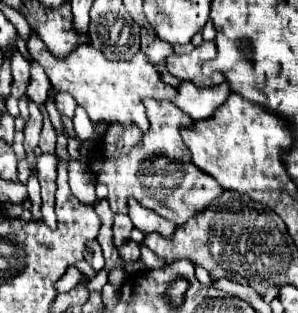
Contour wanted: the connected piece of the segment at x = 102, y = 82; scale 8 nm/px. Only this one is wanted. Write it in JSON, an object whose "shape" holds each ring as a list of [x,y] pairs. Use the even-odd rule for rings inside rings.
{"shape":[[[31,34],[27,42],[29,54],[45,68],[45,74],[49,76],[55,92],[69,92],[79,106],[83,106],[91,118],[91,122],[107,122],[107,124],[123,124],[123,126],[139,126],[141,132],[149,130],[149,120],[145,114],[143,98],[173,98],[177,96],[177,90],[173,86],[163,84],[157,68],[145,60],[143,52],[137,52],[133,60],[127,62],[111,62],[107,60],[93,44],[79,46],[73,50],[67,58],[55,58],[43,40],[35,34]]]}

